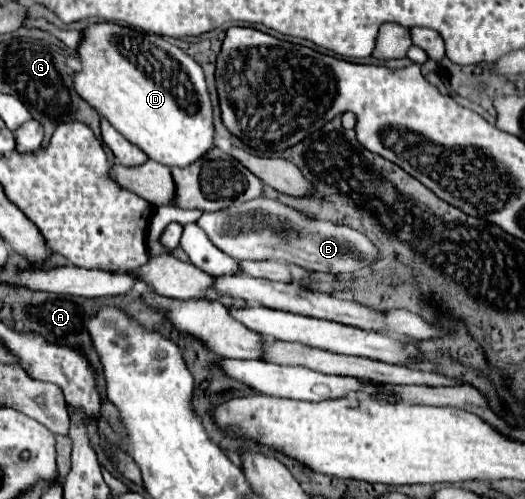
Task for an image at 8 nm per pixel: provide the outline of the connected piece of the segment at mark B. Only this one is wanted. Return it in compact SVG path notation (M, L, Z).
M266 197L242 205L232 205L230 209L204 213L196 221L196 225L204 229L208 239L220 251L238 261L274 259L298 265L306 271L330 273L334 277L340 277L340 275L358 273L360 269L374 265L378 257L374 243L356 229L334 225L330 221L318 221L294 207L282 205L280 201Z

